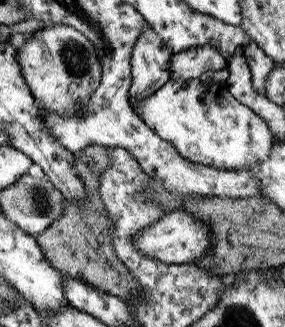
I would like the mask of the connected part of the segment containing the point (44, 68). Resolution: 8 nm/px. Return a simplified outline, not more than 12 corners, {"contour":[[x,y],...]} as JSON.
{"contour":[[64,23],[18,51],[42,109],[69,117],[102,78],[93,42]]}

